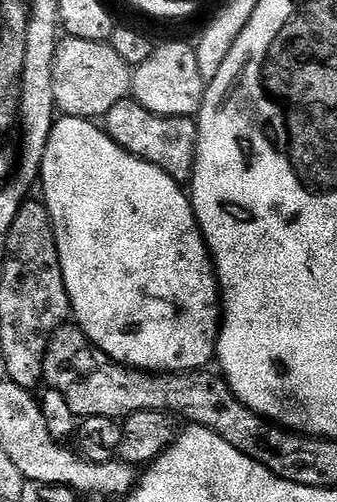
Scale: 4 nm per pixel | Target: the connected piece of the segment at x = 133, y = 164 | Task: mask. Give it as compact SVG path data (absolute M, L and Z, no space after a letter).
M60 115L53 126L49 146L45 150L45 162L41 173L41 199L47 205L51 215L51 224L55 227L55 241L61 258L61 270L65 278L65 290L71 299L71 311L74 323L109 358L128 368L142 370L148 374L170 374L173 372L193 372L203 370L216 359L221 323L221 293L219 277L215 275L215 266L207 241L191 208L191 197L174 180L157 166L121 150L113 138L109 138L98 123L82 120L76 116Z

